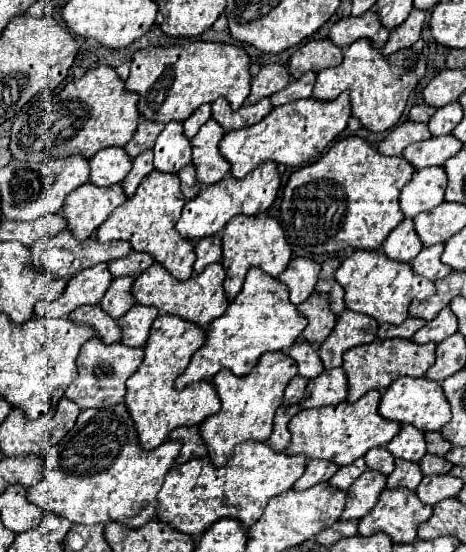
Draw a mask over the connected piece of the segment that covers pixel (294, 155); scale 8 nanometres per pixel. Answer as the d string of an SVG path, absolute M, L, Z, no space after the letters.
M341 93L335 101L331 103L321 103L309 99L299 99L287 105L281 105L273 109L261 123L253 127L245 127L239 131L229 131L221 143L219 143L219 153L225 155L225 159L231 165L231 175L241 179L247 173L251 173L255 167L259 167L265 161L281 163L287 167L295 165L307 165L317 161L327 145L335 141L335 137L347 127L347 121L351 117L351 103L349 103L349 93Z

